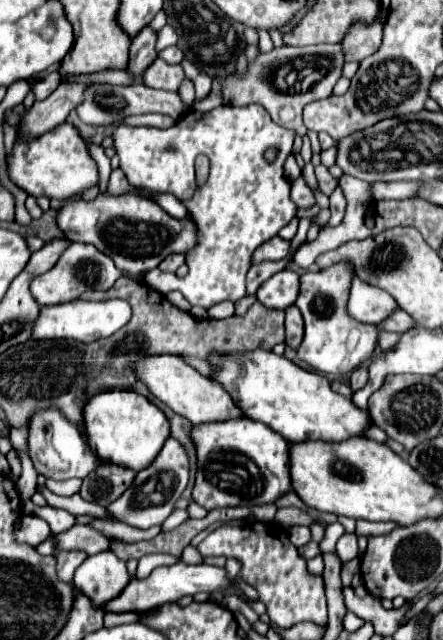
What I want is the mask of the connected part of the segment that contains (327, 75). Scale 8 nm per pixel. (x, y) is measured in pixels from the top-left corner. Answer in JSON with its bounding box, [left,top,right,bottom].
[224,45,344,131]

